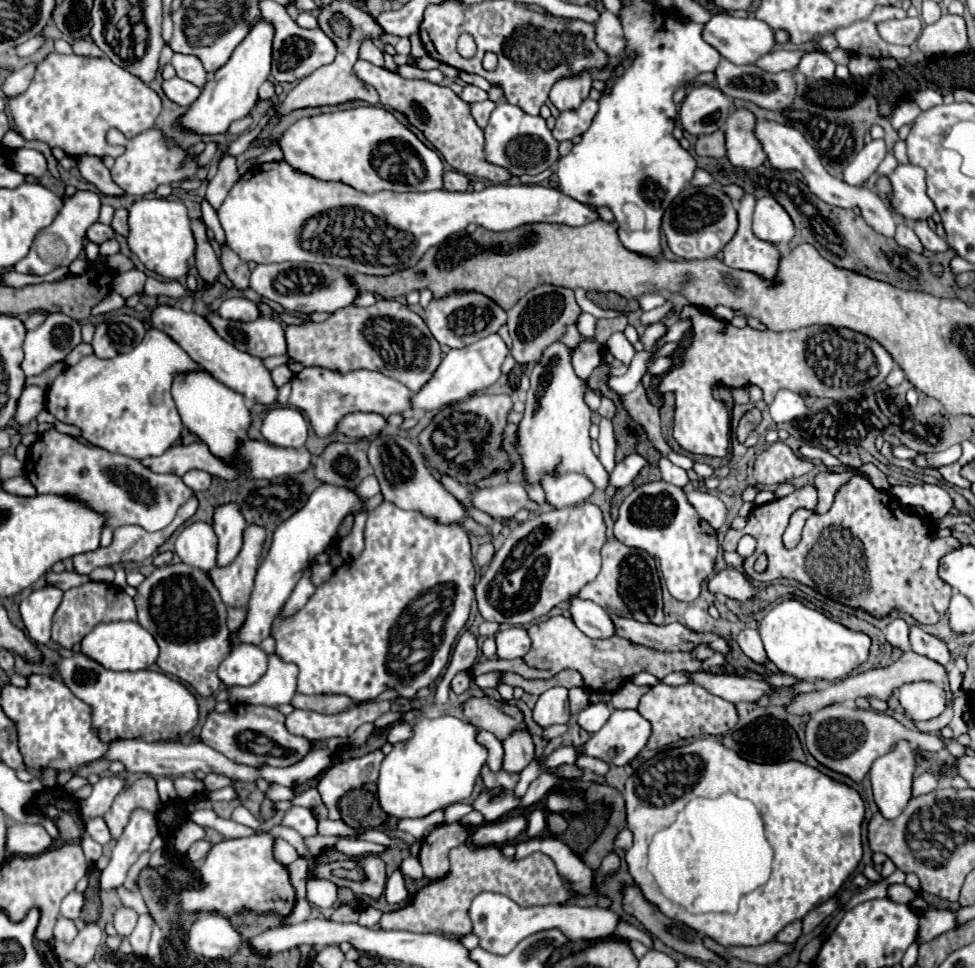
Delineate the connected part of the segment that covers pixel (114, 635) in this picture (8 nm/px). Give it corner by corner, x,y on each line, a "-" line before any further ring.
108,622
98,624
92,632
88,632
88,636
84,636
80,642
80,652
108,670
144,670
156,662
158,644
138,622

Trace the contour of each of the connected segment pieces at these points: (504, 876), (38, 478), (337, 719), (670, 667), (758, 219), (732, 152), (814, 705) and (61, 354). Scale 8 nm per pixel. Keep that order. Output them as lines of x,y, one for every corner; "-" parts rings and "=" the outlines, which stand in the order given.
468,844
456,846
450,852
450,872
444,880
430,882
424,886
414,900
400,910
386,912
380,918
384,930
408,930
408,932
444,932
452,936
462,936
472,932
472,922
468,918
470,902
480,892
498,892
512,898
520,906
538,906
538,904
564,904
572,892
566,882
558,876
554,862
546,854
532,854
524,860
504,858
498,846
472,848
=
56,430
38,436
36,444
28,450
24,470
38,494
76,496
94,510
106,512
110,528
136,524
148,532
162,530
174,520
176,510
194,496
176,474
156,474
136,458
112,454
96,446
84,446
76,438
=
390,702
356,704
340,714
318,714
310,710
294,710
286,716
288,732
304,736
308,740
328,740
328,738
350,738
352,732
364,722
374,722
378,716
392,710
=
552,616
548,620
532,624
528,628
528,634
532,638
532,648
524,656
524,662
528,666
550,670
552,674
558,674
560,670
566,668
578,670
584,678
586,688
592,692
614,692
626,680
630,680
634,674
642,670
648,670
650,674
662,680
670,672
680,672
680,670
696,672
702,668
702,662
692,662
692,656
656,652
654,648
644,648
642,644
634,644
626,638
618,638
618,636
610,636
608,640
588,638
582,630
578,630
572,618
566,616
=
760,198
754,208
752,230
760,240
786,246
794,236
794,224
784,208
772,198
=
738,108
736,112
730,114
728,118
728,128
726,128
726,150
728,150
728,160
742,170
754,170
764,164
766,154
758,140
752,134
754,128
754,116
=
904,652
896,662
892,662
886,668
874,668
862,674
852,674
846,680
838,682
838,684
830,684
826,690
820,692
808,692
808,694
800,694
792,704
788,704
788,712
792,714
812,714
832,702
842,702
842,700
856,700
860,696
876,696
880,700
888,700
892,696
892,692
906,684
906,682
916,682
916,680
930,680
930,682
942,682
946,676
946,668
942,664
936,664
936,660
928,660
926,656
920,656
916,652
=
62,312
48,314
44,324
26,332
24,360
20,368
26,376
36,376
54,362
62,362
80,342
80,324
74,318

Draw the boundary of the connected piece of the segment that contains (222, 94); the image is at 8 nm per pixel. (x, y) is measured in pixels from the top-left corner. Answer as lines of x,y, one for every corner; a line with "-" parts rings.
258,20
248,36
238,44
232,52
230,60
216,72
214,80
210,80
200,98
188,108
188,112
180,118
180,126
192,130
196,134
220,134
226,132
230,122
244,118
250,114
252,106
258,102
258,86
268,80
270,76
270,62
272,62
272,40
274,28
268,20

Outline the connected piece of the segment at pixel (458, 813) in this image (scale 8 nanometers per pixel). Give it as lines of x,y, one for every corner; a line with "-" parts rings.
460,802
460,804
452,804
448,806
446,810
446,824
452,824
452,822
458,822
462,816
466,816
468,812
472,812
472,806
468,802

